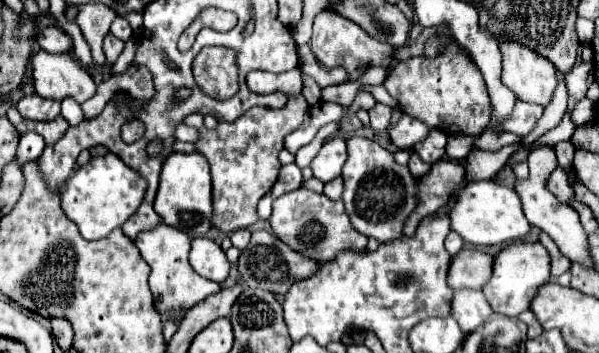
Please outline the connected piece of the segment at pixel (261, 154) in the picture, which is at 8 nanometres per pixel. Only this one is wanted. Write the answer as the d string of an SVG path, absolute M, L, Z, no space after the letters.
M289 95L283 109L259 109L253 107L233 123L219 123L215 129L199 129L199 137L193 143L211 165L213 181L213 217L211 223L223 233L247 229L257 223L257 203L277 181L281 163L277 159L283 149L287 133L303 123L303 115L309 109L305 97Z

